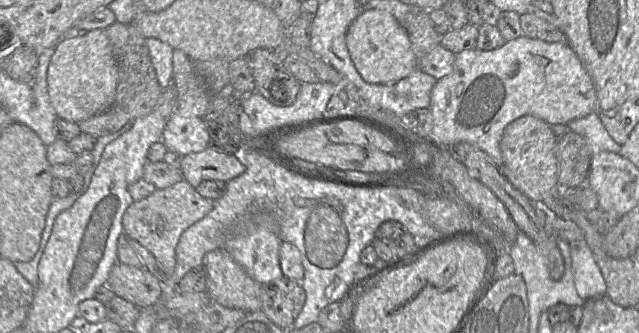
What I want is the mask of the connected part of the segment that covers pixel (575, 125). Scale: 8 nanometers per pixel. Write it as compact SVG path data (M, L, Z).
M595 112L572 120L566 125L571 131L585 138L591 152L591 157L601 151L620 152L621 145L612 139Z

